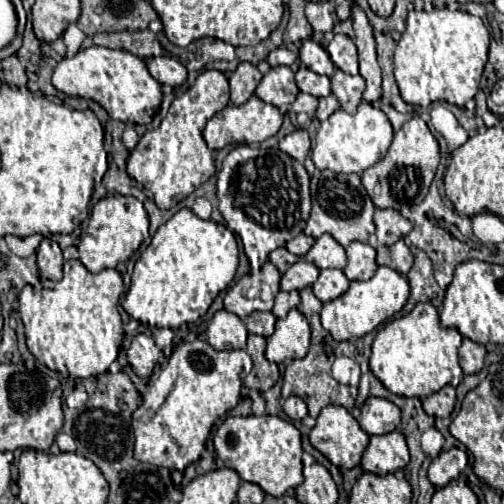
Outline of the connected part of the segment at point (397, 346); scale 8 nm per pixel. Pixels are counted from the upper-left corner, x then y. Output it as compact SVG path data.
M421 303L411 313L397 317L377 331L371 345L371 371L373 375L395 395L425 399L445 385L457 387L464 374L457 359L461 345L461 333L457 329L441 327L439 313L433 305Z

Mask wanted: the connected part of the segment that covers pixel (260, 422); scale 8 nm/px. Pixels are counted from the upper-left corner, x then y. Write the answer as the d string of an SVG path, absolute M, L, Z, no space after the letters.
M247 415L247 417L227 417L213 435L217 457L225 467L235 469L243 481L257 483L261 489L273 497L281 497L287 489L301 485L303 481L303 447L299 429L273 415Z

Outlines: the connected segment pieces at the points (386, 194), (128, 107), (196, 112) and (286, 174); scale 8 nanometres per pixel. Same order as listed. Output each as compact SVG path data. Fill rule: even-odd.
M415 115L393 135L393 141L385 157L377 165L369 167L361 175L361 179L371 201L379 209L387 207L399 209L401 205L417 205L425 199L427 189L435 177L437 165L439 165L439 143L431 135L427 123Z
M91 45L73 57L65 57L55 67L53 85L67 95L95 99L113 119L123 123L147 125L161 105L161 83L151 77L147 65L137 55L125 49Z
M217 69L203 71L195 85L177 97L167 117L153 131L147 131L127 159L127 173L135 179L157 203L159 209L171 209L191 195L201 183L205 183L215 173L215 163L211 149L203 139L205 123L229 103L229 83L227 77Z
M237 145L223 161L217 175L219 211L227 227L243 241L251 271L257 273L269 259L269 253L283 247L287 239L303 233L311 211L309 173L303 163L293 161L279 149L261 149L259 145Z

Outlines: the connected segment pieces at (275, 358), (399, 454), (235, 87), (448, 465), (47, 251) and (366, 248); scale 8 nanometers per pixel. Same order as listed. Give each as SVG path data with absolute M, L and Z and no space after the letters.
M291 309L285 319L277 319L275 333L267 339L267 359L273 363L283 363L287 359L301 359L309 349L311 329L305 315Z
M391 431L385 435L373 435L369 447L363 453L361 467L365 471L387 475L403 469L409 463L409 449L405 443L405 435L401 431Z
M239 63L239 67L229 75L233 105L243 105L255 93L255 87L259 85L261 77L263 75L255 65Z
M459 448L441 451L429 465L429 481L435 487L445 487L449 481L457 479L468 464L468 454Z
M43 239L37 249L37 265L43 277L59 281L63 277L63 253L53 239Z
M353 241L347 247L347 267L343 269L349 281L367 281L375 275L377 263L375 263L375 249L369 243Z

